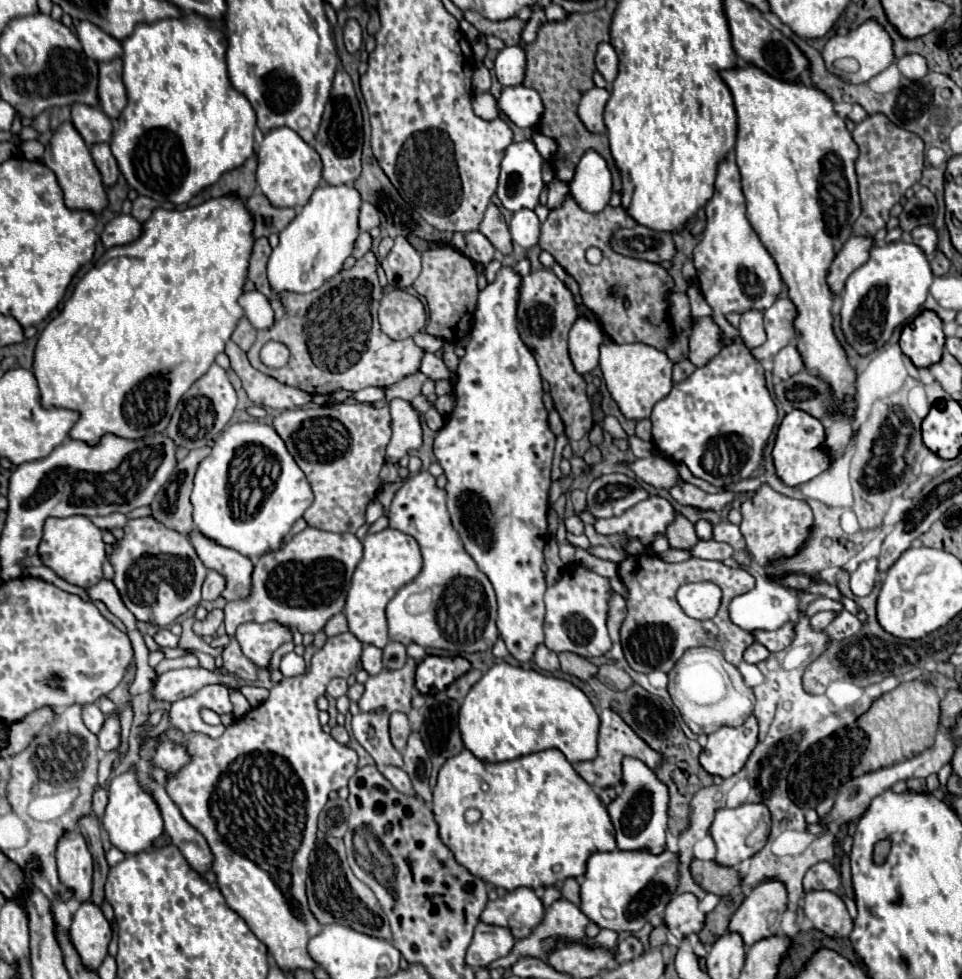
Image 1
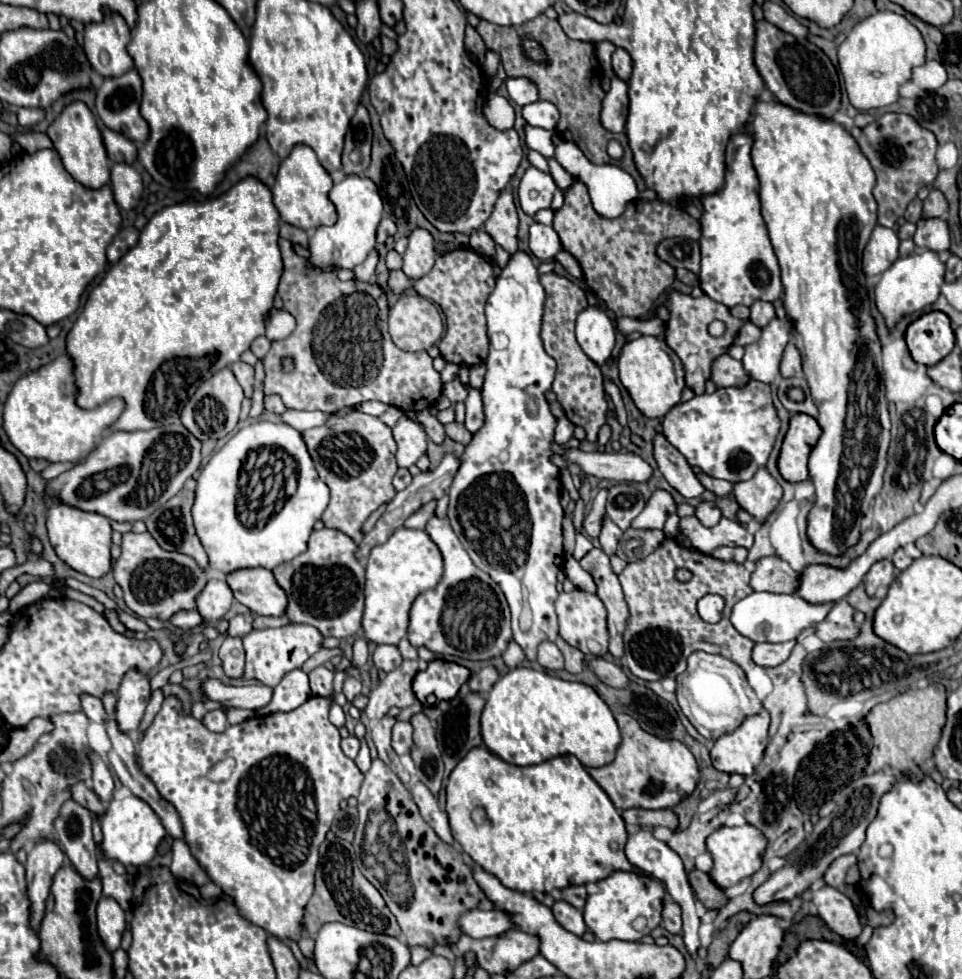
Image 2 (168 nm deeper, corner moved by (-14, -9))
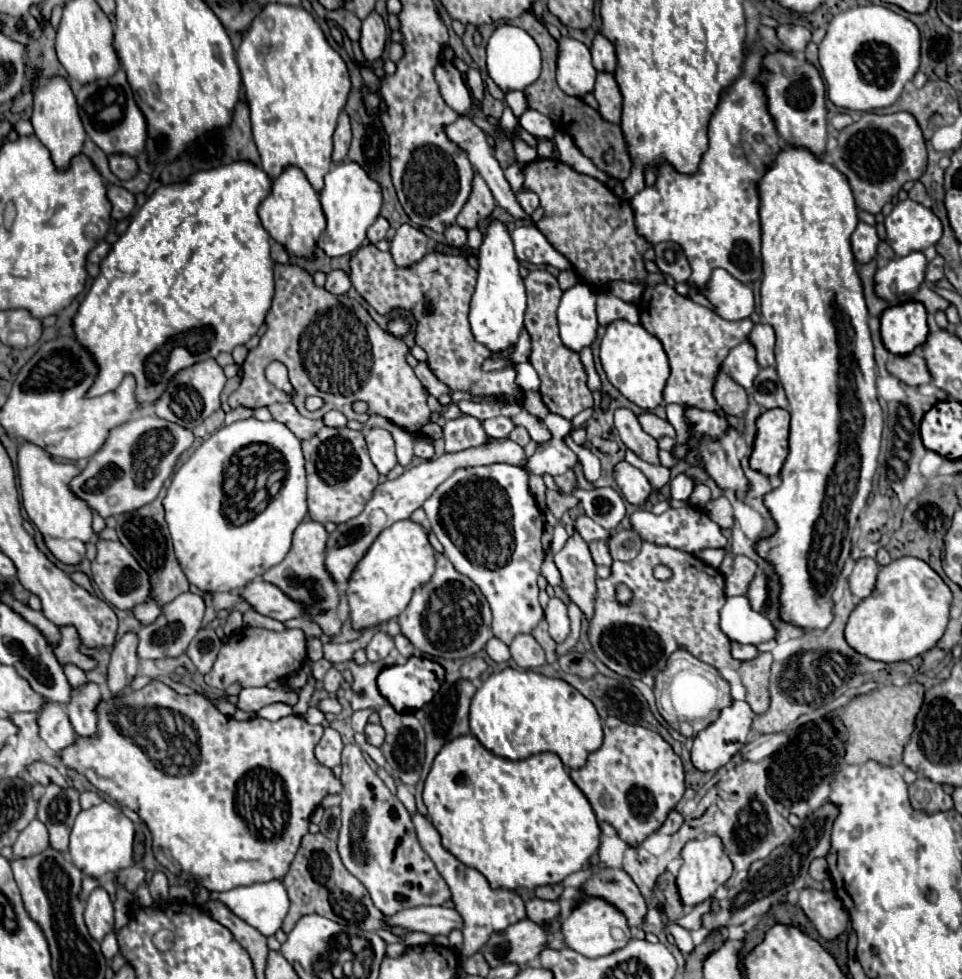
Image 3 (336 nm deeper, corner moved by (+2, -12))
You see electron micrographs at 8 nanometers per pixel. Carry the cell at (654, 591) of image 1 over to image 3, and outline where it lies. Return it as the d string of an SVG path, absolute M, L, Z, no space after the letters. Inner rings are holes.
M642 545L642 551L628 563L624 561L614 561L612 563L612 573L608 579L600 579L596 581L596 601L594 601L594 615L588 621L588 639L592 645L594 655L612 671L616 671L622 677L628 679L642 679L646 673L656 675L658 671L662 671L664 661L678 649L686 649L688 653L692 653L696 659L722 669L722 667L730 667L730 669L738 669L740 661L734 659L730 655L730 639L722 633L720 629L720 609L726 601L724 595L724 575L718 569L712 569L710 565L702 563L698 557L672 549L672 547L658 547L658 545ZM656 565L666 565L672 569L672 577L666 581L658 581L652 575L652 569ZM618 583L626 583L632 591L634 591L634 599L632 605L620 605L614 597L614 587Z

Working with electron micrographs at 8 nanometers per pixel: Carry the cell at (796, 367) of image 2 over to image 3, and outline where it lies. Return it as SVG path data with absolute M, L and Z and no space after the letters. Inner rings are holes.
M756 323L748 335L748 341L756 349L756 361L760 367L774 363L774 329L768 323Z

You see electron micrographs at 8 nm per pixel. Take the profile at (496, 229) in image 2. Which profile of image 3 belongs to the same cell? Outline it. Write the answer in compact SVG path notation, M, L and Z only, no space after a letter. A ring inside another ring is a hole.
M474 173L472 193L470 193L466 205L462 207L462 211L458 213L456 223L464 229L478 227L478 223L482 219L488 219L492 215L494 207L496 207L496 201L492 201L492 191L484 183L484 179L478 173Z

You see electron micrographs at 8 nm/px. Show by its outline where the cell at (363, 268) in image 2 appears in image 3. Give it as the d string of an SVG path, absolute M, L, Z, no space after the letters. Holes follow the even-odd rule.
M332 271L326 279L326 285L324 289L334 293L334 295L346 295L346 291L350 289L350 281L348 281L348 275L344 271Z

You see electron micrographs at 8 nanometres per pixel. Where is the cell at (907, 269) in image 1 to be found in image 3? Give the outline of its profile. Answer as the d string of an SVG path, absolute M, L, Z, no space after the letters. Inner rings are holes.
M914 251L906 257L894 257L876 273L876 295L890 301L898 295L914 293L924 281L926 265L928 261L920 251Z

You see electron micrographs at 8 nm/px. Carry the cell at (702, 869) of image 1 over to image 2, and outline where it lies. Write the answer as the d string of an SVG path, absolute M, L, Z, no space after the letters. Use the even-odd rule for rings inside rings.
M692 870L688 874L690 886L696 892L696 896L700 898L700 902L708 908L708 910L720 910L722 906L726 906L730 900L726 898L724 890L710 878L708 872L702 870Z

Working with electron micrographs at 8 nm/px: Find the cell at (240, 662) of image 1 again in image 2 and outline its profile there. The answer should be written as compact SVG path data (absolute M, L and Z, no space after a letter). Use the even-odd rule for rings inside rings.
M226 636L222 648L220 648L220 658L222 658L222 668L226 672L228 678L242 678L244 676L244 662L246 662L246 654L242 648L242 640L240 638L232 638Z

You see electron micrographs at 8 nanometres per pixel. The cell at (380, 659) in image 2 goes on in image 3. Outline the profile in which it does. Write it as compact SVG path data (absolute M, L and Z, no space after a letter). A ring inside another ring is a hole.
M382 631L372 637L372 641L366 647L366 653L368 653L370 661L380 661L380 659L388 657L392 649L394 649L394 639Z

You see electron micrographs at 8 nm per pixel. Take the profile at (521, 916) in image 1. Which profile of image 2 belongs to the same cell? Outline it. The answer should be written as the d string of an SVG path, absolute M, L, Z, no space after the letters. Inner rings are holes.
M472 910L472 914L464 914L464 918L460 918L460 926L464 926L464 932L472 938L500 936L514 928L512 916L504 910Z

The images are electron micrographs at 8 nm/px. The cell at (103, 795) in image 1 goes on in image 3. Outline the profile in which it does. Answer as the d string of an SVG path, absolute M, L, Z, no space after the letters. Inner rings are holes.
M44 701L38 711L38 735L56 751L64 749L64 745L72 745L74 729L68 721L64 705L54 701Z

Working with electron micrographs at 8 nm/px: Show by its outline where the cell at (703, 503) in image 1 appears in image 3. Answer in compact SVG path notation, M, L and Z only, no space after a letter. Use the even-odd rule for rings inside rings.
M630 409L614 411L614 427L628 449L632 449L642 461L658 465L658 443L638 423L638 417Z

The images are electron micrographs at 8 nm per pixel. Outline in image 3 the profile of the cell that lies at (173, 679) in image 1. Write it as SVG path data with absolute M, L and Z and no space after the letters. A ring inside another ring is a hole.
M246 687L238 695L238 709L248 713L258 713L262 707L272 703L284 703L284 705L296 705L298 693L292 689L268 689L268 687Z

